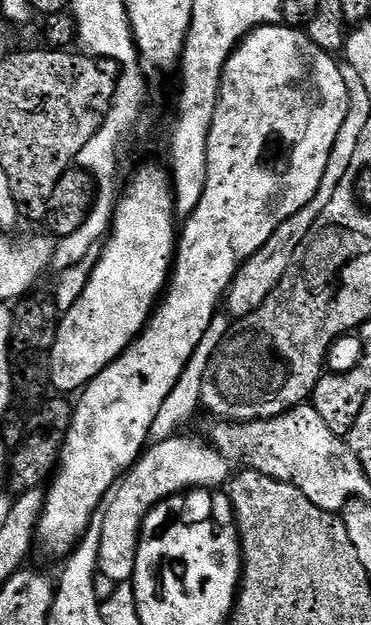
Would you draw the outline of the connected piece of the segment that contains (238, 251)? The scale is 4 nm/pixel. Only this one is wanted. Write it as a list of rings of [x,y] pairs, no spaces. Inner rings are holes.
[[[283,24],[256,27],[232,51],[220,77],[220,99],[216,105],[212,127],[208,133],[205,191],[202,192],[202,198],[199,200],[198,206],[186,218],[182,229],[179,231],[178,245],[166,293],[161,297],[155,309],[153,309],[152,317],[148,320],[148,325],[140,331],[138,337],[107,368],[102,372],[98,372],[98,376],[94,376],[92,382],[89,382],[83,390],[79,391],[77,398],[80,399],[75,399],[72,423],[68,429],[68,435],[64,437],[64,448],[60,452],[58,469],[51,479],[50,485],[52,487],[47,487],[44,495],[44,510],[40,513],[40,523],[36,525],[36,542],[39,549],[41,546],[46,553],[53,554],[54,557],[61,558],[61,560],[67,559],[72,551],[76,549],[80,539],[88,533],[88,527],[93,525],[95,518],[92,517],[95,516],[96,509],[98,509],[98,514],[102,503],[109,497],[113,487],[117,485],[118,479],[136,462],[136,459],[144,453],[146,447],[149,445],[154,416],[158,416],[158,408],[162,408],[166,396],[170,392],[174,392],[174,384],[178,384],[178,380],[182,376],[186,364],[194,356],[198,344],[202,344],[202,336],[206,336],[206,328],[210,328],[213,318],[217,317],[218,310],[216,310],[216,305],[219,302],[221,305],[222,299],[227,295],[229,287],[232,285],[233,280],[235,280],[236,270],[248,258],[254,256],[259,249],[264,248],[275,230],[284,221],[289,220],[295,213],[298,213],[300,209],[306,208],[314,200],[315,194],[319,192],[319,186],[323,182],[323,177],[326,176],[327,161],[330,160],[331,150],[334,148],[339,129],[342,128],[343,121],[348,112],[348,94],[345,81],[342,80],[342,75],[339,71],[339,66],[340,62],[333,55],[328,54],[322,48],[318,48],[318,44],[314,44],[314,40],[310,40],[303,29]]]

